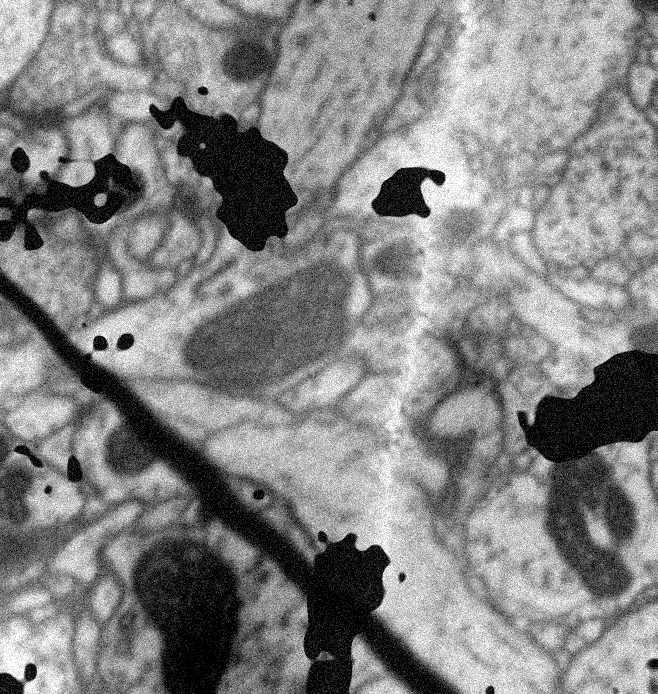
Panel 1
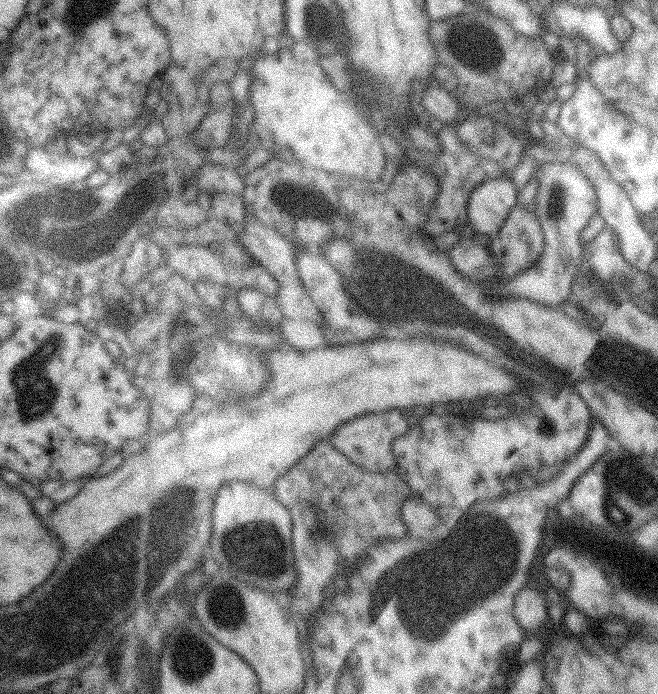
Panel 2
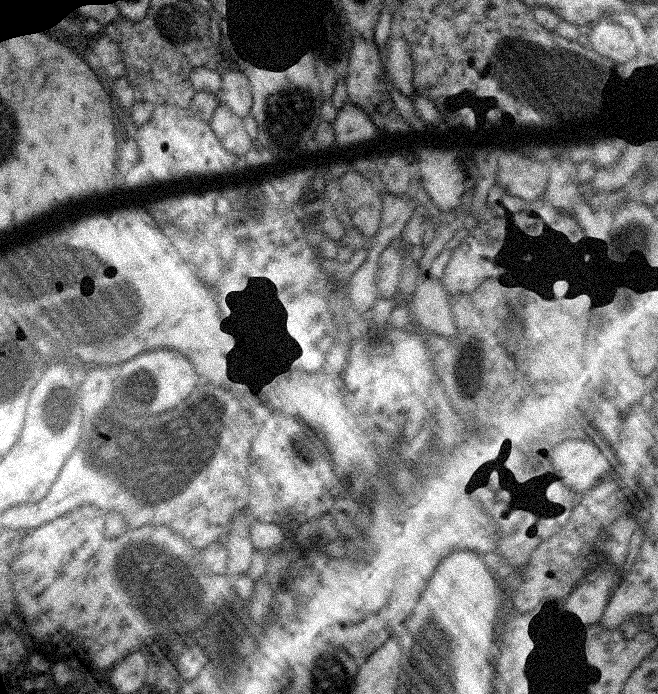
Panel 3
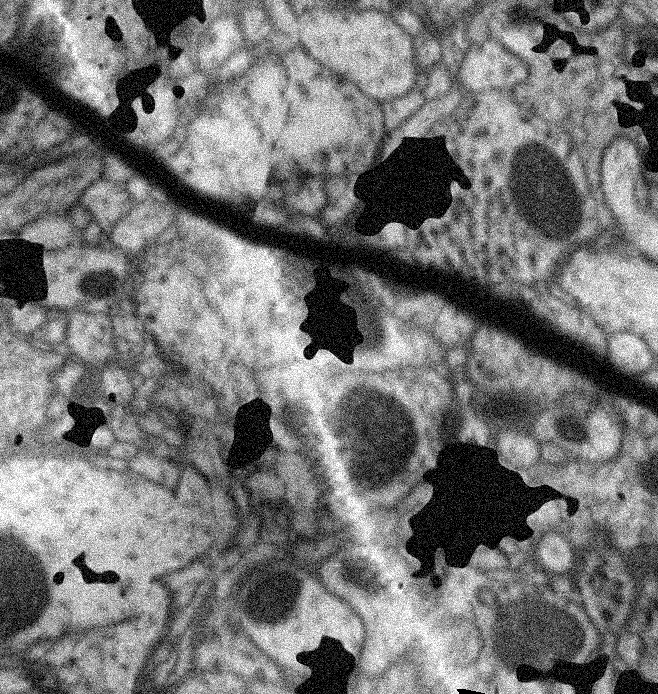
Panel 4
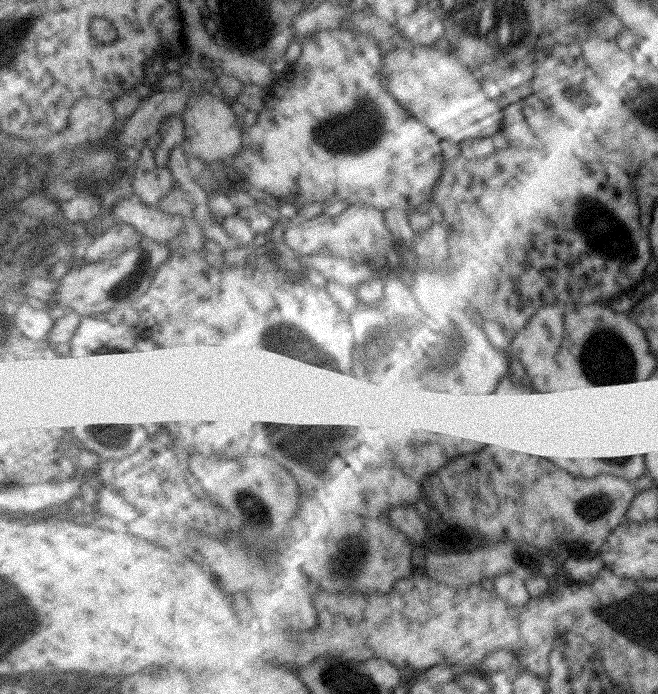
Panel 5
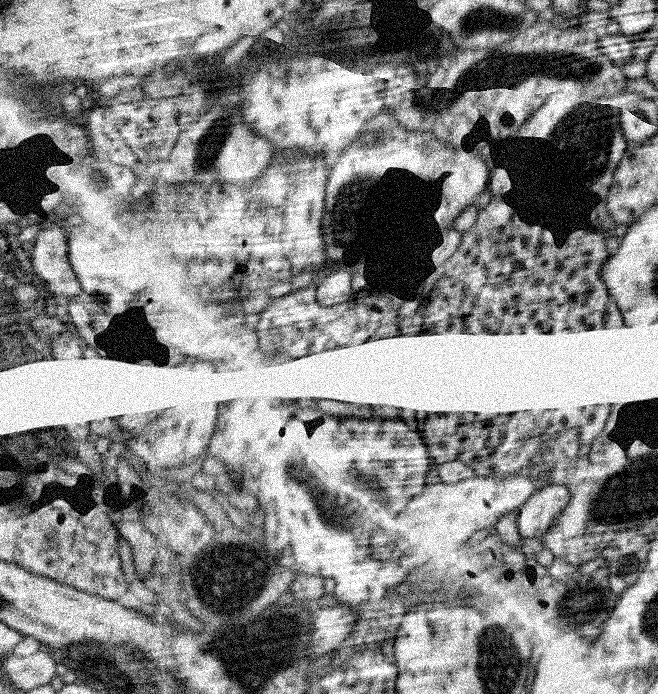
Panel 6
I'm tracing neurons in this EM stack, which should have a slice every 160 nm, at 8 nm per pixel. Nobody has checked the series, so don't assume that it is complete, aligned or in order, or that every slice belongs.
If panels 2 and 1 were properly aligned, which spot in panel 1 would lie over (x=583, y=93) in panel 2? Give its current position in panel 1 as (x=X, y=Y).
(x=125, y=91)

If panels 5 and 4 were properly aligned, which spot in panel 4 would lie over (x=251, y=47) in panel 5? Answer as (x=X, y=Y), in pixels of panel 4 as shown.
(x=187, y=46)

